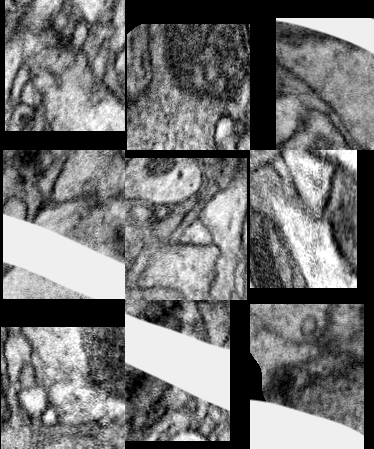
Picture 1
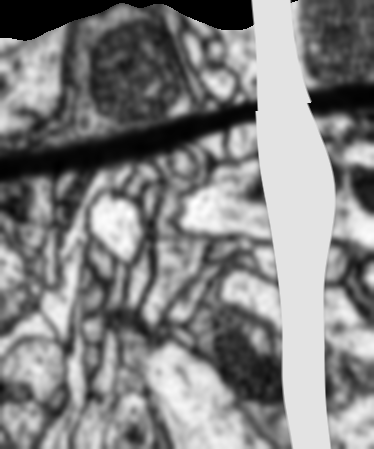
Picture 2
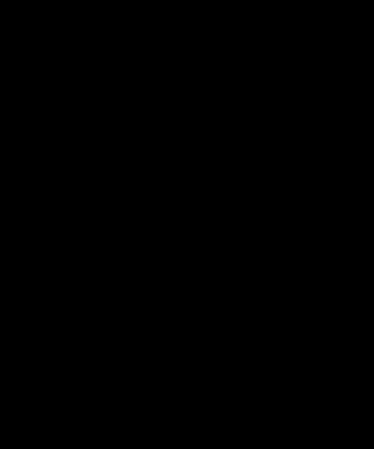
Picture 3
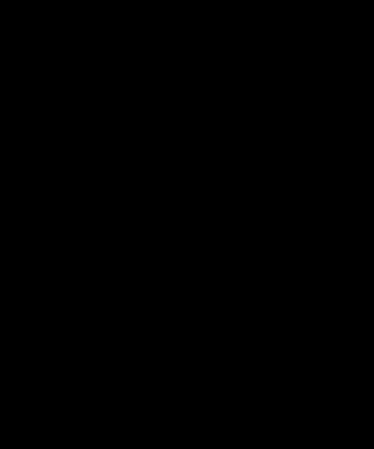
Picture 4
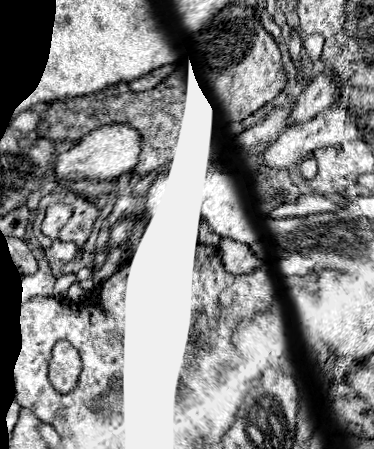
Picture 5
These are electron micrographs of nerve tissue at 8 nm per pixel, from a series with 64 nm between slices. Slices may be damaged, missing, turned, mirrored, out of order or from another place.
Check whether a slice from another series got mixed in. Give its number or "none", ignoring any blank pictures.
none

